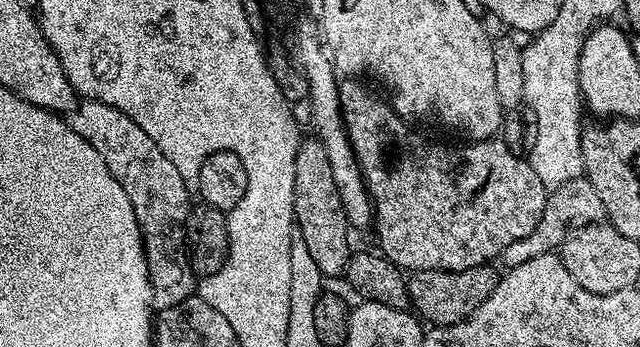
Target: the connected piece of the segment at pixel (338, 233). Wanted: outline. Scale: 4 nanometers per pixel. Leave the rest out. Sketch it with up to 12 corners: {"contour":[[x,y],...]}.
{"contour":[[318,138],[297,150],[295,227],[323,277],[342,277],[353,229]]}

